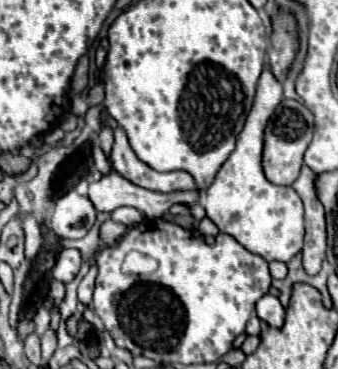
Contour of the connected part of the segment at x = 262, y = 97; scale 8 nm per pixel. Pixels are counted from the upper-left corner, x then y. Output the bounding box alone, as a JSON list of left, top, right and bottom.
[201,65,303,263]

